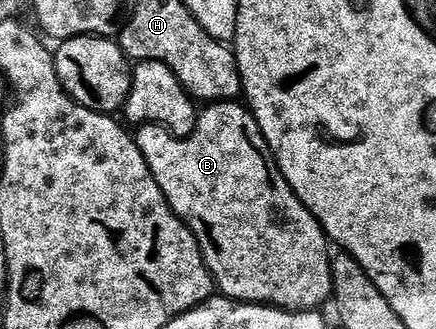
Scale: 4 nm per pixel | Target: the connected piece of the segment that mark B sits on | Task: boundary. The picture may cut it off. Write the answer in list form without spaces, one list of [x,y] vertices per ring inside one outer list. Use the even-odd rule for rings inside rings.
[[[211,102],[204,108],[207,109],[204,112],[202,109],[198,113],[195,128],[188,136],[182,138],[172,136],[167,129],[162,128],[159,124],[140,124],[134,129],[133,137],[157,182],[157,186],[163,191],[167,204],[197,238],[199,248],[203,251],[203,260],[211,272],[214,287],[227,299],[243,300],[247,304],[270,304],[272,308],[286,308],[288,312],[310,312],[322,309],[324,307],[322,304],[331,300],[331,277],[333,275],[331,260],[327,257],[329,241],[327,233],[323,231],[323,226],[313,218],[310,210],[295,197],[289,182],[285,182],[285,178],[275,167],[267,151],[267,143],[259,132],[259,127],[251,117],[250,111],[242,103]]]

